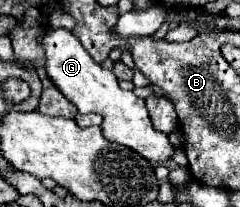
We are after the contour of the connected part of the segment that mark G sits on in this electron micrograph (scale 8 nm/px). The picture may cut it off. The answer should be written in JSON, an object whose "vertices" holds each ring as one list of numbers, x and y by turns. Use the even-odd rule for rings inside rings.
{"vertices":[[50,30,44,36,44,50,46,72,50,80,58,86,60,92,64,92,64,96,68,96,68,100,72,100,80,114,94,112,102,116,102,134,110,142,128,146,130,150,138,152,140,156,152,162,166,162,174,156,176,148,170,144,168,136,152,128,144,98,138,98,134,92,122,90,118,86,118,78,114,76,114,72,104,70,100,64,96,64,70,30]]}

